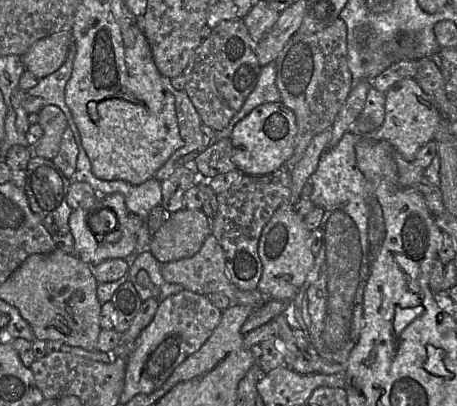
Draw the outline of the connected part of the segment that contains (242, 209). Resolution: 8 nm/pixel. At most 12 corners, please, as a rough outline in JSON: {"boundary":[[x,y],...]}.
{"boundary":[[290,171],[241,175],[216,195],[211,233],[228,278],[258,289],[259,238],[288,203]]}

